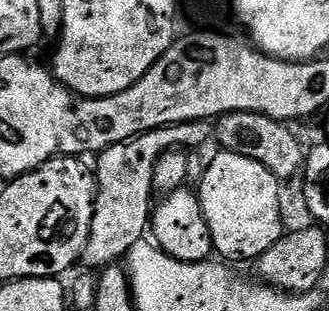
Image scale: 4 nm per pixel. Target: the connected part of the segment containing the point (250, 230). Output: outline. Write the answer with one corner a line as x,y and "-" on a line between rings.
224,150
217,154
201,176
201,189
195,192
197,201
201,203
203,218
211,230
214,253
225,262
256,262
264,252
271,250
271,246
275,246
275,242
279,242
283,234
282,181
253,158

